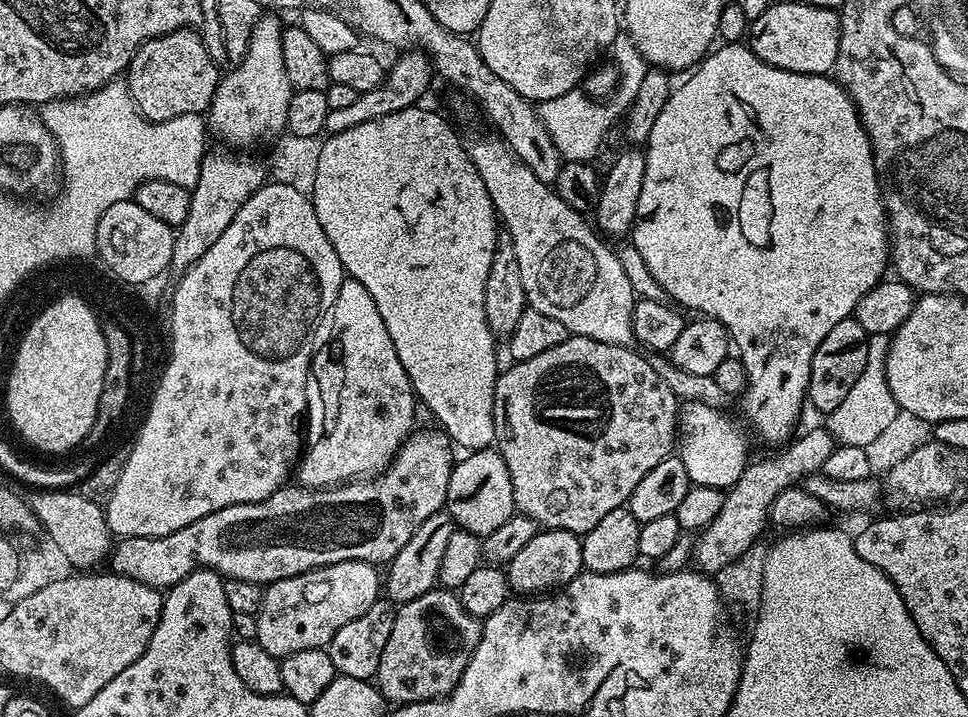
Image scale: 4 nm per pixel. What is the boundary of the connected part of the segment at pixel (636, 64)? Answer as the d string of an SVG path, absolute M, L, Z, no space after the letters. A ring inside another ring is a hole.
M627 38L617 39L615 45L616 60L614 67L618 73L618 83L614 91L607 97L603 104L603 99L589 94L583 90L567 92L553 100L539 101L538 111L554 146L560 151L561 157L565 161L587 160L595 161L596 151L600 148L600 143L604 140L604 135L612 128L612 123L619 121L627 113L629 106L634 102L635 95L638 94L639 87L646 79L649 70L648 61L642 58L638 46Z

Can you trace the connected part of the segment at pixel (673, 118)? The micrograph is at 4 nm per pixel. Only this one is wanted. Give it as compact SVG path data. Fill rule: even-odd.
M724 42L719 46L720 49L717 47L709 51L691 69L689 76L692 77L689 80L681 84L679 81L673 87L666 106L662 106L658 118L654 118L654 126L643 149L646 178L642 178L642 194L638 198L630 244L638 250L638 254L642 254L646 266L650 266L650 274L658 278L658 286L662 286L669 301L677 300L672 302L681 309L689 308L692 314L722 322L748 375L748 386L742 393L744 412L766 443L783 445L793 435L792 427L800 411L806 408L810 362L814 358L814 350L822 346L822 338L826 338L826 334L830 334L838 322L849 319L855 313L858 302L862 302L862 294L885 279L887 272L884 271L889 271L888 214L884 210L884 195L880 193L880 175L874 166L872 143L856 113L855 104L839 80L828 74L811 76L775 68L762 62L762 58L758 58L758 54L754 54L744 42Z

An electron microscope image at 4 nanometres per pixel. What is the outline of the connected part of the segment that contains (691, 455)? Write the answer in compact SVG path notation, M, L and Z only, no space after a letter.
M688 402L678 412L678 455L692 484L727 490L750 463L748 444L736 424L719 407Z

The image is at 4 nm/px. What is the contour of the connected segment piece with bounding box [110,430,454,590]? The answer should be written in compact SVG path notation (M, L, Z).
M413 431L392 457L391 464L375 478L363 482L345 482L335 488L285 486L262 502L235 504L214 510L214 514L206 514L206 518L198 518L198 522L190 522L190 526L182 526L182 530L174 530L174 534L117 539L110 553L111 571L117 576L134 578L151 588L167 590L199 568L211 568L230 580L267 586L282 578L347 560L387 565L398 554L398 550L402 550L402 546L414 538L414 530L418 530L426 518L447 505L454 448L443 431L435 431Z

